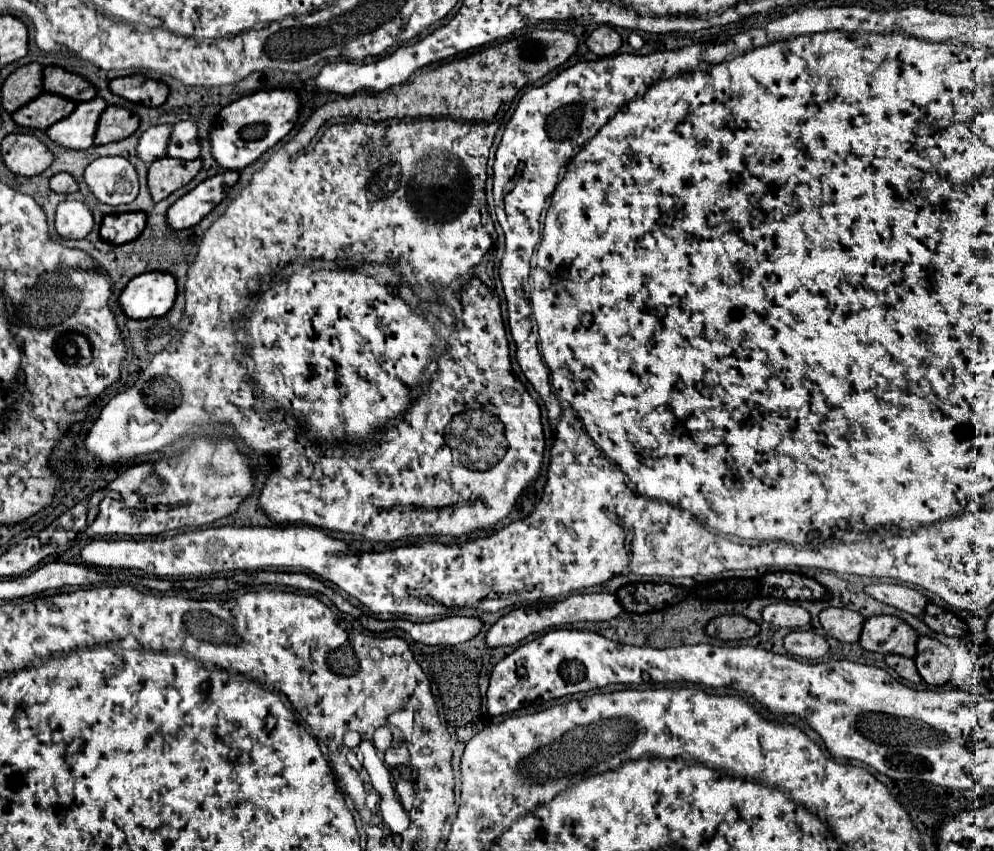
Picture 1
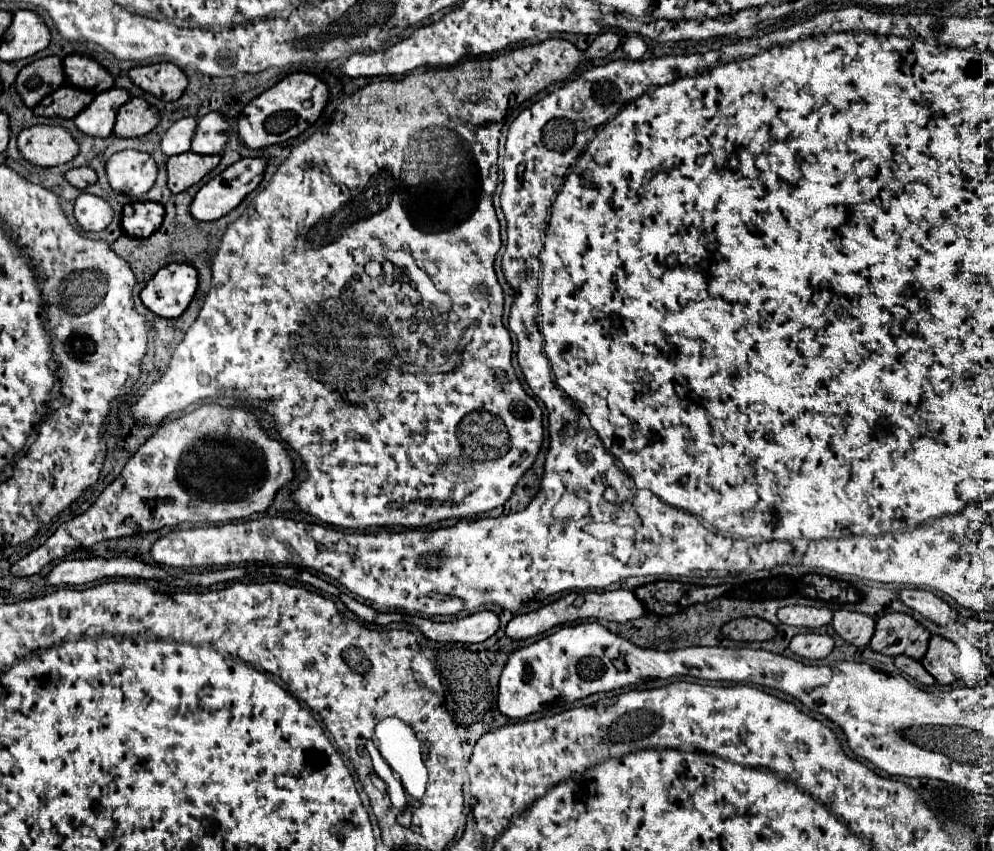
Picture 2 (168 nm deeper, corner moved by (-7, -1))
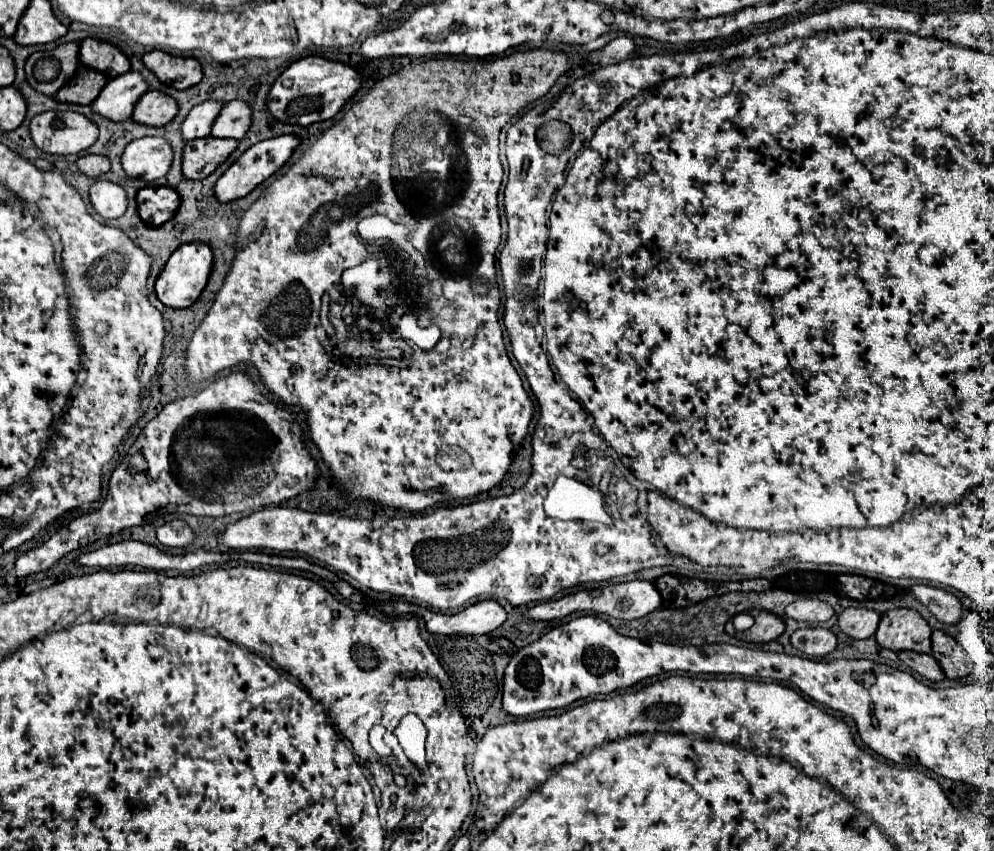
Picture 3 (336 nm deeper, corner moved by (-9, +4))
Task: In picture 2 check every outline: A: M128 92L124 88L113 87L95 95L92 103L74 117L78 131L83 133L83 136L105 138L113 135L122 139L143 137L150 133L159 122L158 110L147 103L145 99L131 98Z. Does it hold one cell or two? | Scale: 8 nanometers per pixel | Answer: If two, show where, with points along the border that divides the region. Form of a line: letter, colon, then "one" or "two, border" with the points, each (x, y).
A: two, border (131, 98), (117, 111), (112, 134)

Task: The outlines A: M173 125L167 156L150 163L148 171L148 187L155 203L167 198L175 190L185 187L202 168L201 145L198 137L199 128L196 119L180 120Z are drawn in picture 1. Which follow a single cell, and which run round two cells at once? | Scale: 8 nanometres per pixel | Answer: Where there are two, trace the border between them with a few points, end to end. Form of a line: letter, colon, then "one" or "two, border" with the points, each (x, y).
A: two, border (167, 155), (187, 160), (199, 157)

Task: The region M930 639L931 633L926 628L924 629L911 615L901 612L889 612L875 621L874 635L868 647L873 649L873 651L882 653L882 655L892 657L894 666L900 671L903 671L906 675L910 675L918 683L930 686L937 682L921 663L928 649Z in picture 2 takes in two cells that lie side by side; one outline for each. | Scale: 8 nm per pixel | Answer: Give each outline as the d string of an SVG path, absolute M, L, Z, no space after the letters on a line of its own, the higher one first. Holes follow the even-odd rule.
M889 612L875 621L874 635L868 647L892 658L904 654L921 661L930 639L931 633L911 615Z
M903 654L894 657L893 662L894 666L900 671L903 671L906 675L910 675L912 679L915 679L915 681L918 681L918 683L922 685L930 686L937 683L934 677L926 671L926 668L922 665L921 661L915 661L915 659Z

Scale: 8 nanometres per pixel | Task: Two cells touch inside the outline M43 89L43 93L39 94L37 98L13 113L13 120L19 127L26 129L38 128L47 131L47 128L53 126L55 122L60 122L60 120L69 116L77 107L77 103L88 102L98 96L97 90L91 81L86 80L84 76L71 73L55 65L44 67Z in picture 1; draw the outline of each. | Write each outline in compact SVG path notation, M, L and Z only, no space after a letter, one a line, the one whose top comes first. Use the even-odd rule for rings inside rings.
M50 65L43 69L44 92L59 94L75 103L88 102L96 98L97 90L84 76L71 73L59 66Z
M44 92L15 111L13 120L19 127L26 129L46 130L69 116L77 107L77 103L59 94Z

